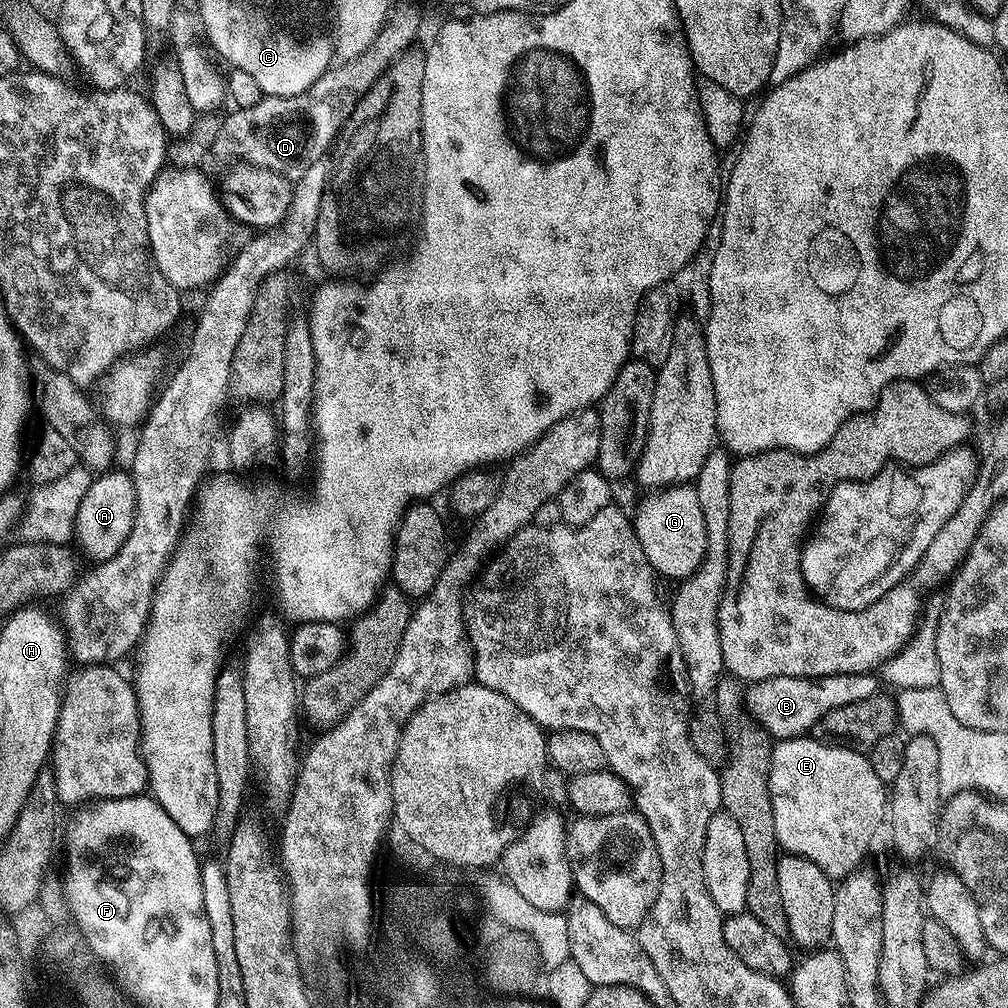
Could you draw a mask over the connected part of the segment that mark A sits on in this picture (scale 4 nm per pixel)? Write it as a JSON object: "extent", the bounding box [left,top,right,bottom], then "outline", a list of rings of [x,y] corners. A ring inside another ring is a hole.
{"extent":[75,470,136,561],"outline":[[[109,470],[97,475],[92,481],[90,490],[86,490],[86,498],[82,498],[82,506],[78,506],[76,515],[75,543],[80,543],[79,551],[89,556],[90,561],[108,560],[118,554],[119,548],[130,534],[134,526],[136,513],[136,491],[131,475],[127,471]]]}

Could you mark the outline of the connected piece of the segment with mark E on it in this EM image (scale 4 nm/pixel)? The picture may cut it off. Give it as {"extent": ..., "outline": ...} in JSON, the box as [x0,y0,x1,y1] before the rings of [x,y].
{"extent":[768,734,886,882],"outline":[[[805,734],[792,740],[776,740],[772,745],[768,793],[774,810],[774,834],[785,853],[814,862],[818,870],[839,882],[861,867],[876,831],[885,823],[886,785],[874,774],[874,766],[863,751],[812,738]]]}

